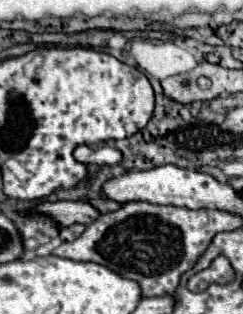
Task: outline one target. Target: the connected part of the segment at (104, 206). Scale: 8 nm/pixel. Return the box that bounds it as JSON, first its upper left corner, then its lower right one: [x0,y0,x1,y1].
[89,197,123,213]

